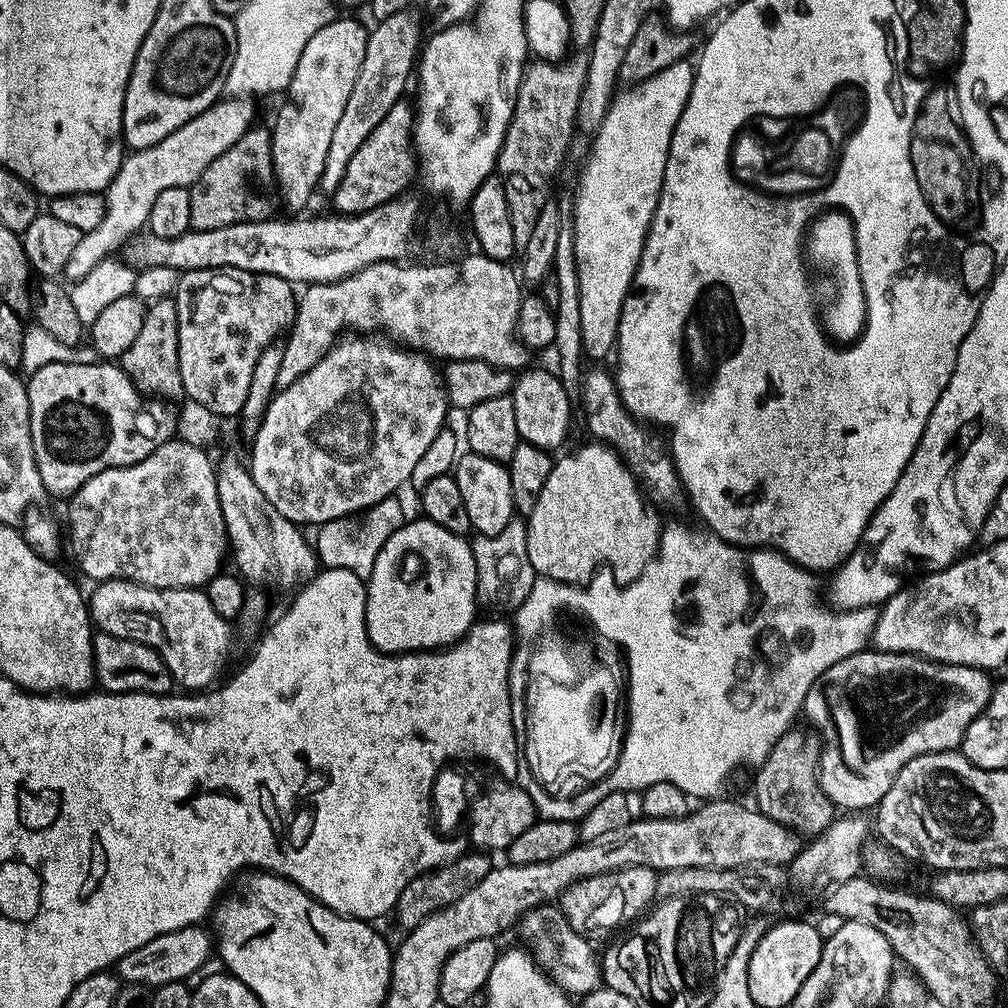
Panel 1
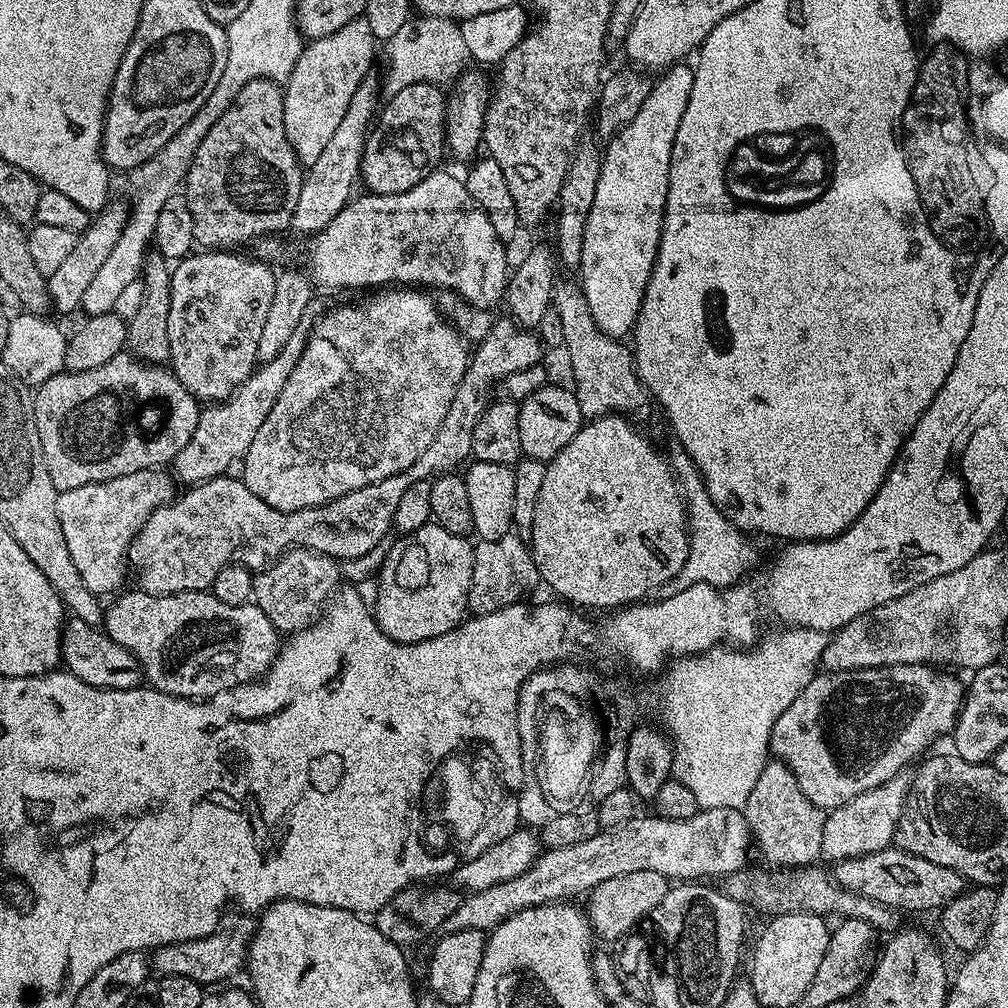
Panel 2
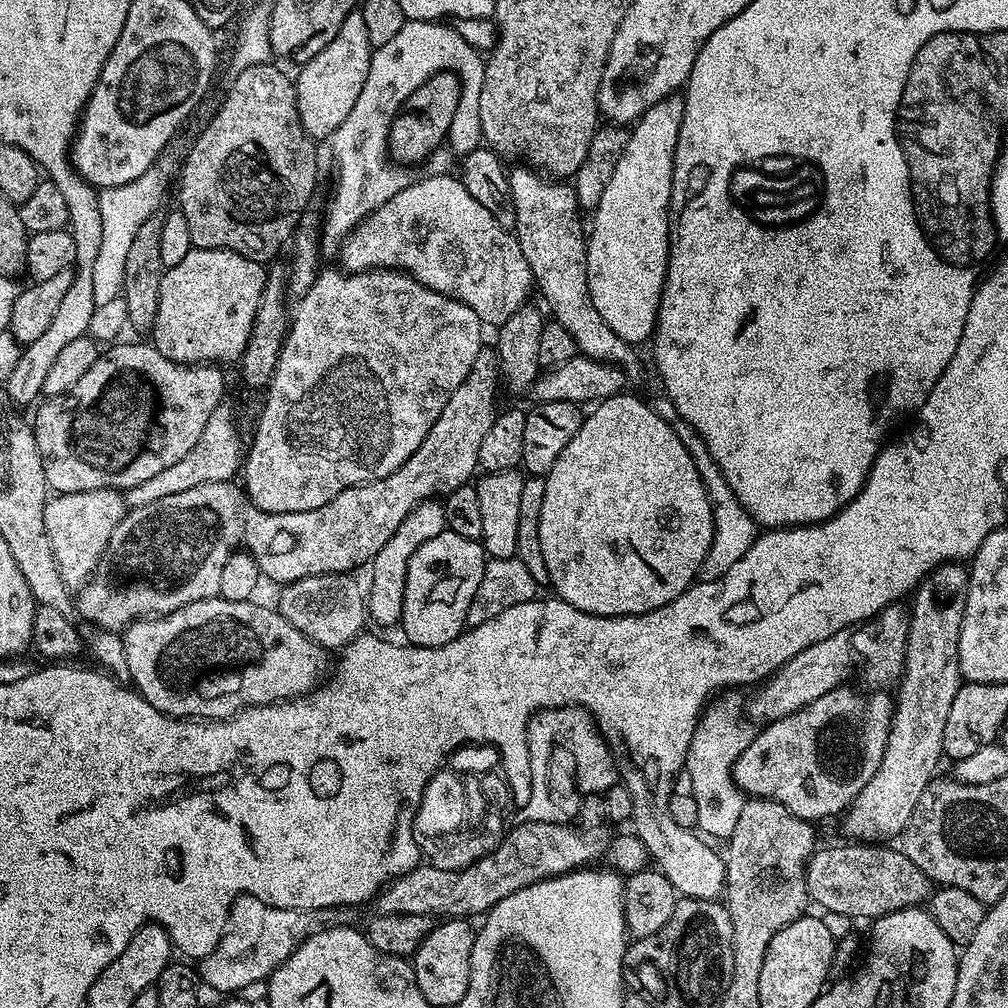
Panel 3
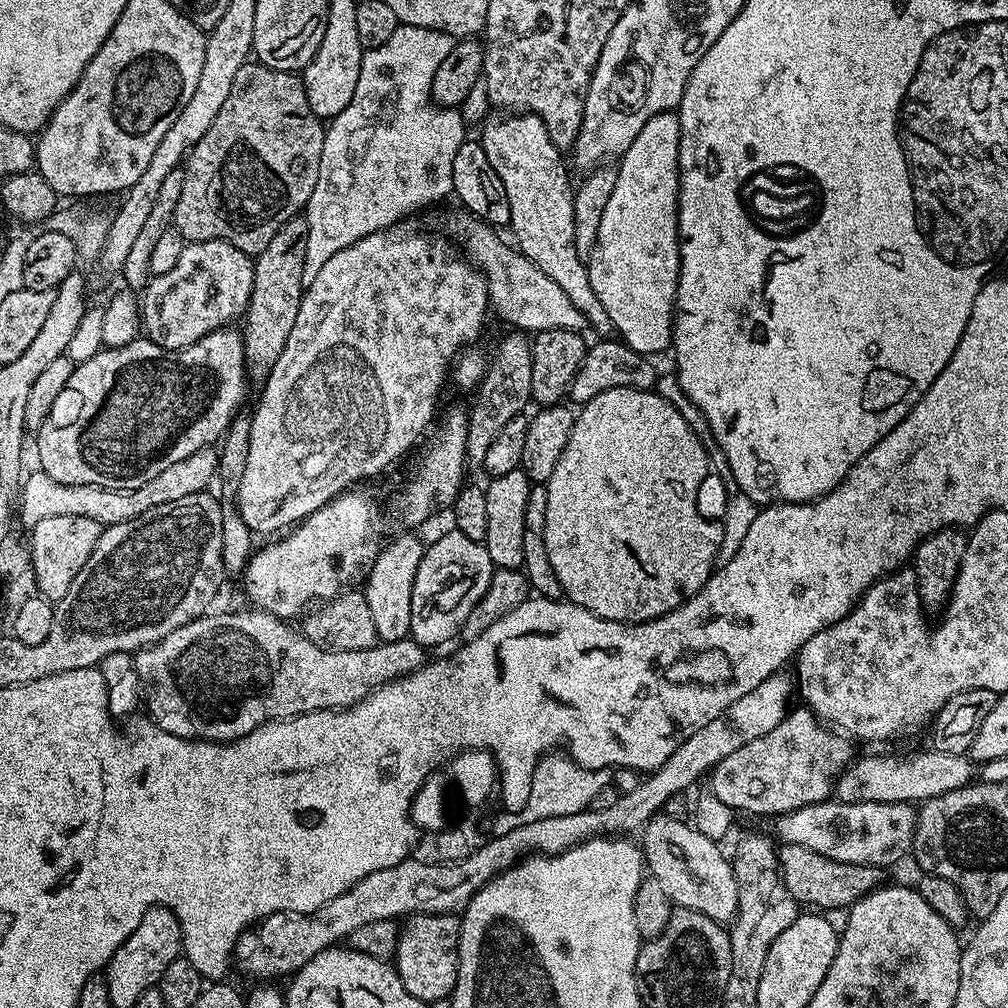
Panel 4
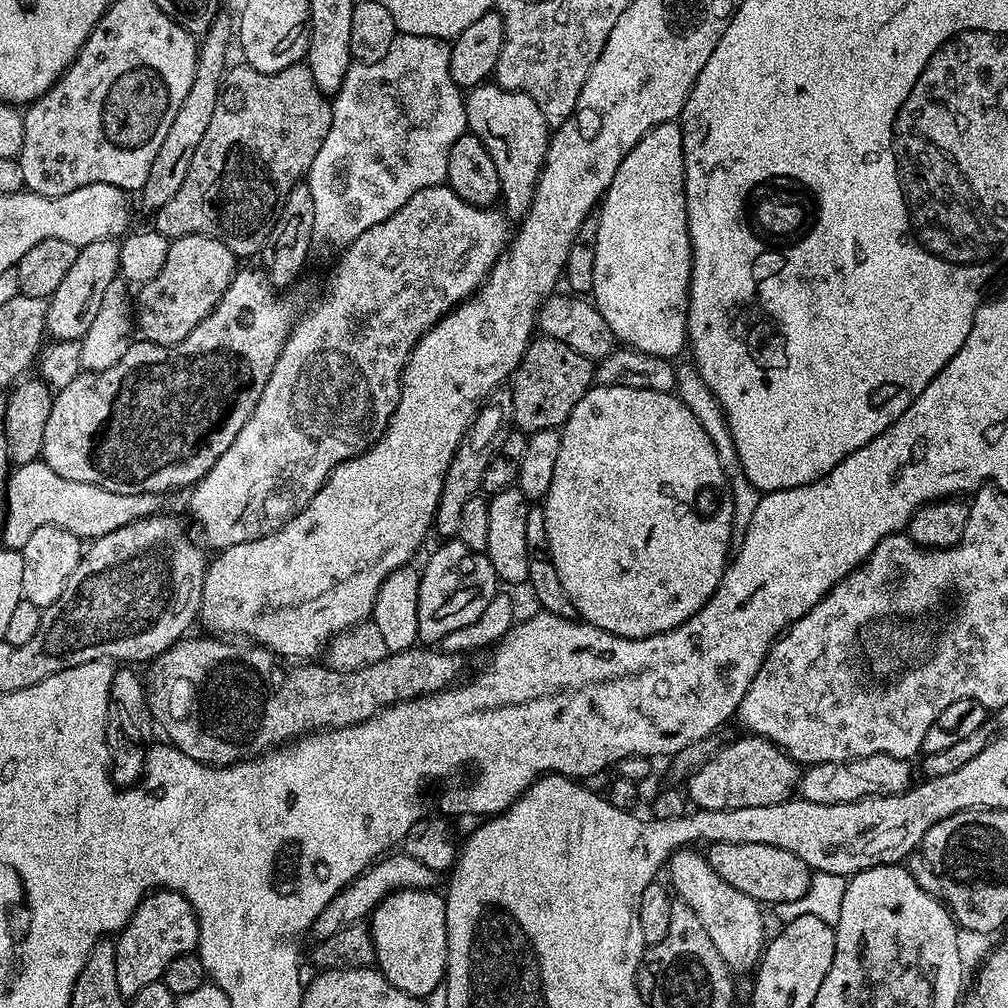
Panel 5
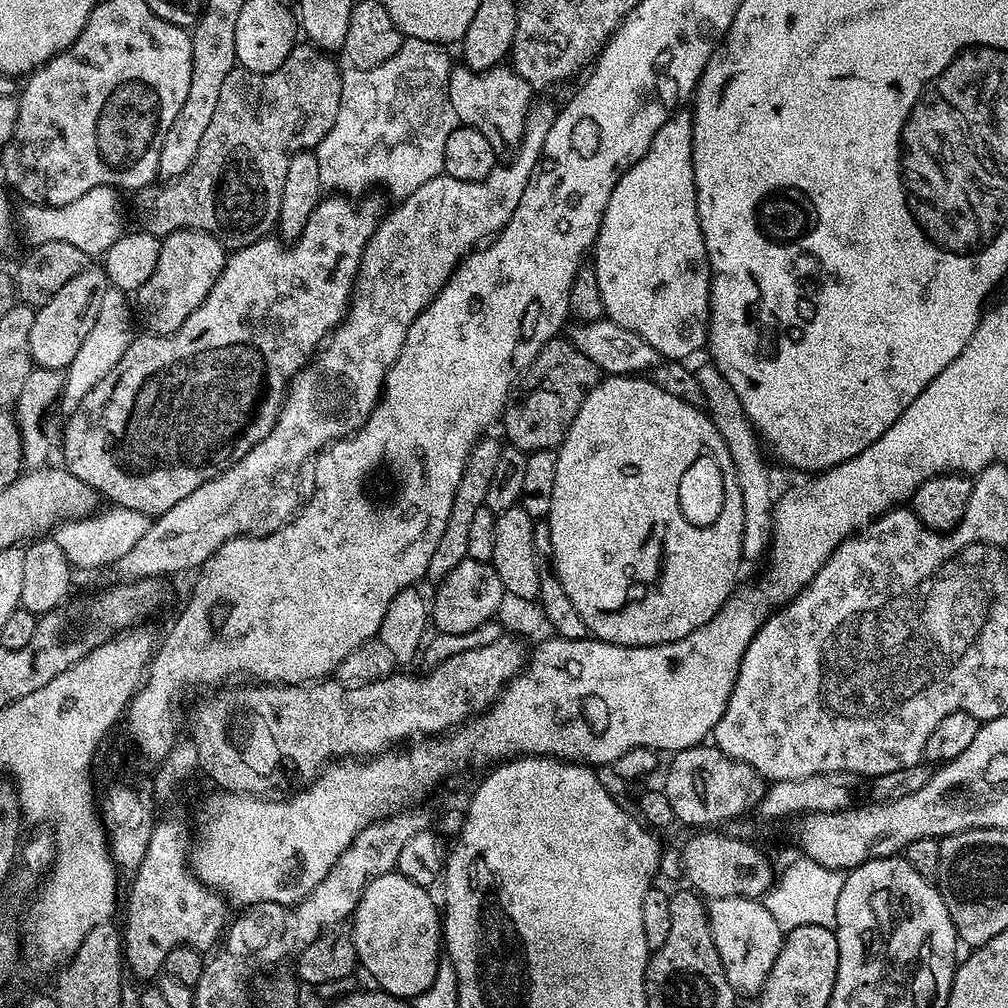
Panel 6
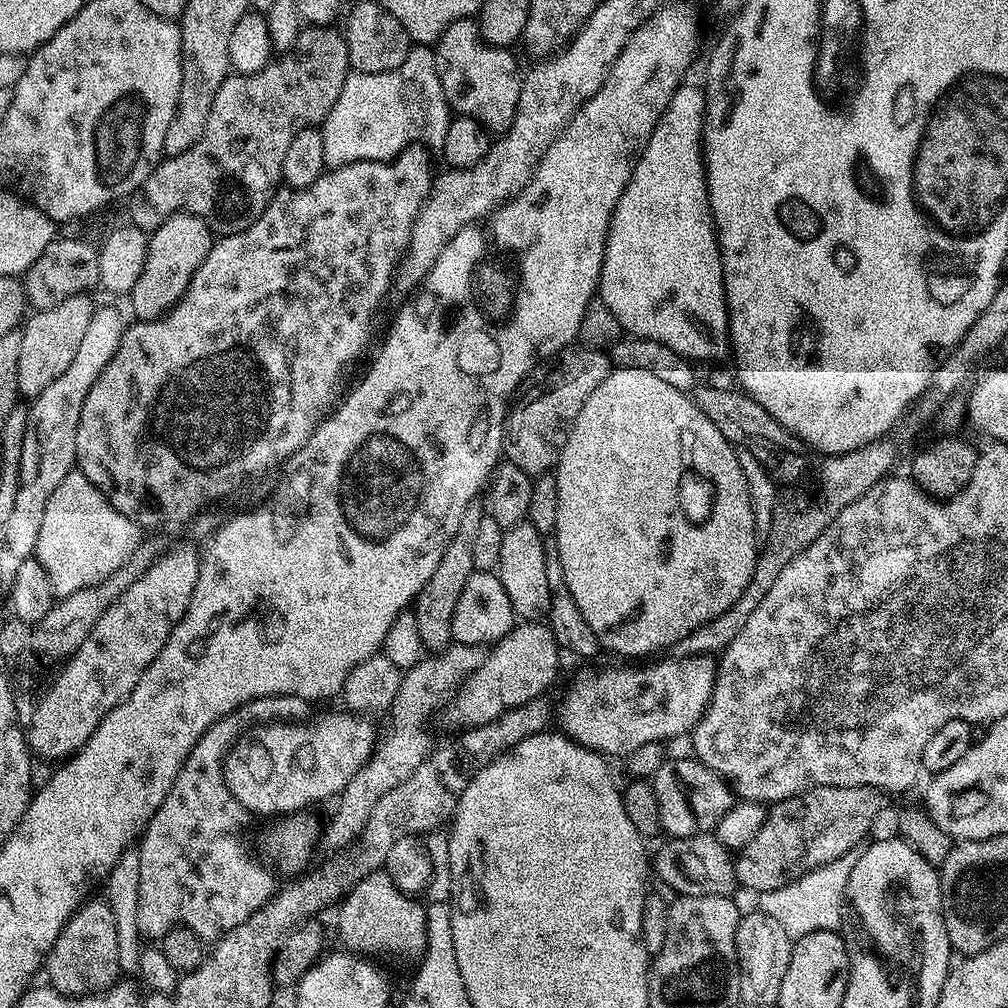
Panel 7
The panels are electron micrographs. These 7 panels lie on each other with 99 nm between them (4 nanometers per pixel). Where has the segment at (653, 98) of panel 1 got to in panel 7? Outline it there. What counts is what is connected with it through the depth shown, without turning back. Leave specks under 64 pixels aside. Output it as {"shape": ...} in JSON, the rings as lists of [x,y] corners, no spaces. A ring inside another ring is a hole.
{"shape":[[[681,83],[670,98],[662,118],[658,118],[658,126],[654,126],[654,134],[650,134],[650,142],[646,142],[643,152],[636,160],[630,182],[626,186],[622,198],[618,198],[618,206],[612,212],[608,237],[604,243],[604,261],[600,271],[598,299],[606,306],[610,306],[610,314],[614,314],[614,318],[618,318],[621,329],[627,335],[662,342],[666,346],[670,346],[670,350],[682,354],[686,359],[699,362],[699,360],[716,360],[719,356],[727,357],[730,352],[730,341],[728,338],[728,307],[726,306],[726,290],[724,289],[724,267],[720,257],[720,244],[716,241],[716,227],[712,221],[710,202],[708,201],[708,179],[704,173],[704,111],[706,110],[706,102],[704,101],[703,87],[696,85],[695,88],[694,85],[688,83]]]}

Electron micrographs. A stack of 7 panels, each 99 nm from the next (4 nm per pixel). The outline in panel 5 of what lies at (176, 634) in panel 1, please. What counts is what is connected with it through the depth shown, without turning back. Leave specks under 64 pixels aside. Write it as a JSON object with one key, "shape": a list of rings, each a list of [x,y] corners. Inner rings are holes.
{"shape":[[[203,635],[181,638],[151,661],[148,676],[146,672],[146,695],[159,731],[161,728],[182,754],[205,766],[232,766],[245,758],[259,757],[273,746],[295,741],[305,734],[330,728],[351,728],[363,720],[372,719],[377,712],[387,710],[392,704],[403,704],[420,696],[442,692],[461,679],[460,671],[465,660],[463,655],[455,652],[417,646],[391,653],[382,658],[382,662],[374,662],[374,666],[366,666],[357,672],[339,672],[320,662],[300,662],[293,672],[287,672],[276,653],[262,644]]]}

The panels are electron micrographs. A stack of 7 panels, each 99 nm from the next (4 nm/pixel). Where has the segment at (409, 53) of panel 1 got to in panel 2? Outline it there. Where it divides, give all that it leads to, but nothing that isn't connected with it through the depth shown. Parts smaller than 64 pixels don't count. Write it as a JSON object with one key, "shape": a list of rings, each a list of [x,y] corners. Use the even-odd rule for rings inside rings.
{"shape":[[[369,74],[359,84],[358,90],[354,90],[354,98],[350,98],[350,106],[346,110],[346,115],[342,117],[334,138],[330,138],[330,143],[323,148],[321,156],[313,164],[307,165],[302,182],[302,194],[298,194],[298,206],[294,206],[291,231],[301,232],[304,238],[315,236],[326,226],[330,226],[330,222],[334,222],[334,218],[342,211],[344,205],[353,199],[352,187],[358,184],[364,141],[368,139],[368,133],[377,119],[381,104],[379,77]]]}

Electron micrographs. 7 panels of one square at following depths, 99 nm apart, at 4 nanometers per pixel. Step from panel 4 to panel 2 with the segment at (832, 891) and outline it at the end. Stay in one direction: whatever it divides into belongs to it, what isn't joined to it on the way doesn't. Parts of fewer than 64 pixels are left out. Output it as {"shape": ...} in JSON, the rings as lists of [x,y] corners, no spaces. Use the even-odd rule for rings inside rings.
{"shape":[[[889,846],[877,852],[867,852],[858,858],[839,861],[835,868],[834,879],[837,884],[874,902],[882,902],[882,906],[900,914],[945,908],[966,891],[963,874],[946,866],[938,866],[926,858],[918,858],[899,846]]]}

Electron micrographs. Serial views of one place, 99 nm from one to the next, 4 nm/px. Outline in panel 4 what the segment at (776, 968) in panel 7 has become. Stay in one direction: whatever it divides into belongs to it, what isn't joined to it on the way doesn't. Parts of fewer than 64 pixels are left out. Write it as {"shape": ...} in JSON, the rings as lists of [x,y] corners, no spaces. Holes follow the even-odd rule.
{"shape":[[[663,812],[656,813],[647,821],[640,834],[641,851],[644,854],[645,865],[651,877],[661,883],[662,890],[677,907],[698,910],[712,920],[729,923],[736,914],[738,907],[737,880],[733,876],[731,861],[722,852],[717,841],[706,838],[687,821],[670,818]]]}

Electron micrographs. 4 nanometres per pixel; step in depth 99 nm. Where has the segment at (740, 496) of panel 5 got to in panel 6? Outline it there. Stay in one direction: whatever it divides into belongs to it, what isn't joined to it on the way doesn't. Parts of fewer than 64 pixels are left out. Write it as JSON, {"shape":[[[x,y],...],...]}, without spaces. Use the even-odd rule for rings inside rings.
{"shape":[[[704,362],[701,368],[695,369],[695,373],[698,378],[698,386],[702,388],[708,416],[718,430],[718,434],[722,434],[722,438],[726,442],[726,450],[730,450],[730,462],[734,462],[734,470],[738,478],[738,490],[742,490],[742,561],[750,562],[750,560],[760,559],[763,561],[772,534],[774,491],[772,492],[772,480],[768,477],[768,468],[764,465],[764,458],[760,454],[760,452],[762,453],[761,445],[758,443],[758,437],[752,423],[748,420],[748,415],[742,410],[742,402],[738,402],[738,394],[734,394],[734,386],[730,386],[730,382],[726,382],[726,378],[722,378],[720,371],[711,362]]]}

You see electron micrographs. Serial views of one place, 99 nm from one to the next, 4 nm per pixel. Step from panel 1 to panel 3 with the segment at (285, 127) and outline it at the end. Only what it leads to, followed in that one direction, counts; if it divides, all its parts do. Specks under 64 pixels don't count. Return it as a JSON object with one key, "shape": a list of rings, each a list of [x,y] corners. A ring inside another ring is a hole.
{"shape":[[[359,10],[346,14],[342,26],[338,26],[338,34],[314,54],[295,73],[296,109],[298,118],[306,130],[306,134],[317,142],[327,141],[346,122],[346,114],[354,107],[358,94],[362,94],[362,86],[366,83],[366,74],[370,74],[370,58],[373,54],[370,37],[366,34],[366,18],[362,18]]]}

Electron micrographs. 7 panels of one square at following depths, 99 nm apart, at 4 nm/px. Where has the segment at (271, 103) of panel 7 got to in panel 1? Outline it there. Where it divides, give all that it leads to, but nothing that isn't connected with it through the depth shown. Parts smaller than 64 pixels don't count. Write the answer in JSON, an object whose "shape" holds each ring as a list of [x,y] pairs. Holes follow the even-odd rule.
{"shape":[[[253,126],[238,142],[210,166],[190,189],[190,222],[195,231],[218,230],[218,226],[234,226],[238,222],[267,220],[278,204],[276,171],[272,161],[272,134],[267,127]]]}

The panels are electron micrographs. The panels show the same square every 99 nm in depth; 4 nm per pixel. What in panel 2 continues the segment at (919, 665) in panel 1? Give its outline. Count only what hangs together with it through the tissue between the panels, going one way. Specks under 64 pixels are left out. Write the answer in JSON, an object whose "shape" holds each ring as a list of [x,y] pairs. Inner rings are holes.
{"shape":[[[895,664],[813,675],[798,698],[782,710],[782,718],[774,722],[771,755],[787,764],[802,794],[814,806],[825,810],[842,806],[850,798],[901,775],[915,756],[923,757],[939,736],[947,737],[955,729],[960,707],[964,705],[966,684],[944,672],[947,671],[927,664]]]}

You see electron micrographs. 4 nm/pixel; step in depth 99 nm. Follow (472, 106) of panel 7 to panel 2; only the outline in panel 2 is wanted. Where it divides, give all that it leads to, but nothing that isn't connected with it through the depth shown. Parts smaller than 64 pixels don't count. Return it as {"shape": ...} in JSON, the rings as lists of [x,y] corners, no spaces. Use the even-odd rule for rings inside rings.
{"shape":[[[557,283],[552,289],[552,307],[558,310],[558,319],[562,322],[562,352],[568,355],[568,364],[572,367],[571,383],[578,398],[578,410],[582,410],[584,417],[615,414],[636,422],[650,419],[654,401],[636,372],[633,349],[617,337],[607,336],[598,330],[579,283]]]}

